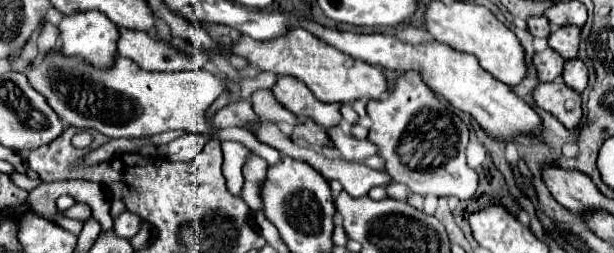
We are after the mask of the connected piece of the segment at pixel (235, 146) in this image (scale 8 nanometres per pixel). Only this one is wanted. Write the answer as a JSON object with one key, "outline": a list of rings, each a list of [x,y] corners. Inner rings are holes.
{"outline":[[[223,141],[221,149],[223,149],[223,157],[225,157],[223,175],[227,177],[227,189],[231,189],[231,193],[235,197],[239,197],[243,191],[241,169],[243,169],[245,159],[251,155],[251,151],[237,141]]]}

